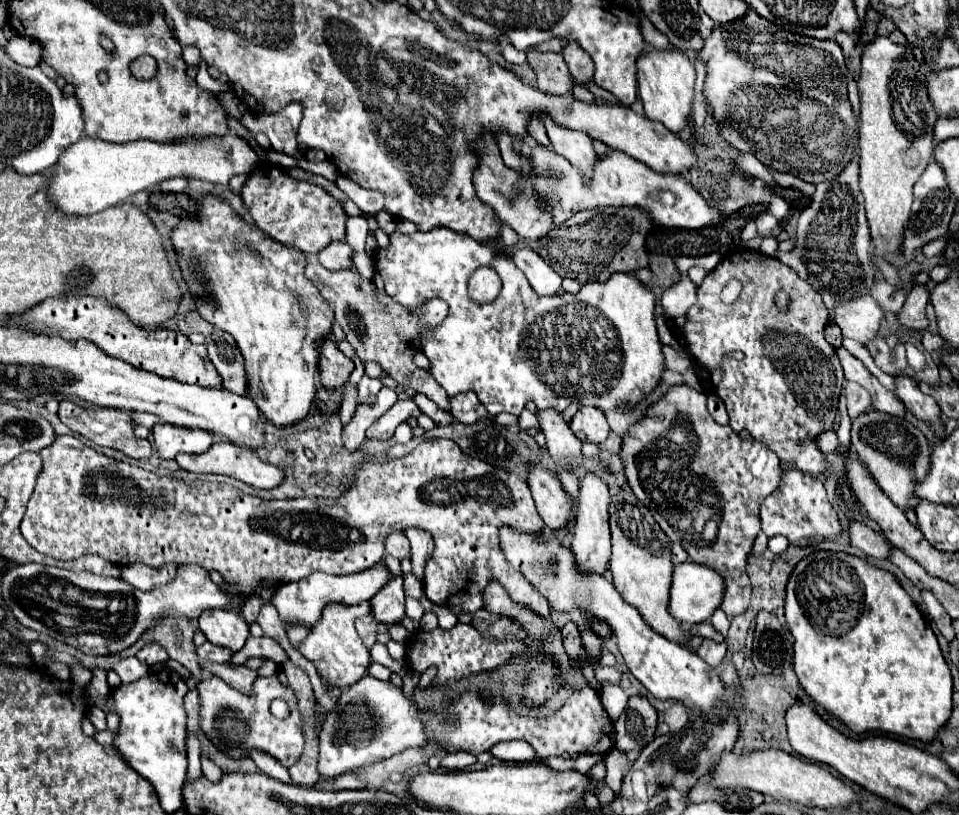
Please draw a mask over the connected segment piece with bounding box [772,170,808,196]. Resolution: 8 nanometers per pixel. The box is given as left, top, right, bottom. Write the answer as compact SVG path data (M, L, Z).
M772 170L772 176L774 176L776 184L780 184L782 188L796 188L804 196L808 196L808 184L806 182L800 182L800 178L796 178L792 174L780 174L780 172L774 172L774 170Z

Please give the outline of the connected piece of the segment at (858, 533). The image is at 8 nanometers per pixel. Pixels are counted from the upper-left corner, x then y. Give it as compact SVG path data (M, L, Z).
M850 522L848 528L848 536L850 536L850 544L860 548L862 552L866 552L872 558L886 558L888 556L888 542L882 534L876 534L874 530L870 530L868 526L860 524L860 522Z

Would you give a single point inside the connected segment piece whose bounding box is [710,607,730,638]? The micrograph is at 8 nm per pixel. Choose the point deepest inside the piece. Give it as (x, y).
(719, 620)

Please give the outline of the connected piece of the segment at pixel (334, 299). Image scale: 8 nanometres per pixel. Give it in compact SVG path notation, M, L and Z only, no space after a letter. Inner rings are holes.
M312 256L308 258L306 278L312 284L316 284L316 288L324 296L324 300L330 304L336 322L342 326L346 340L354 346L356 356L362 362L368 362L368 360L378 362L382 366L382 370L388 376L392 376L398 384L410 386L416 392L426 394L432 402L436 402L438 408L450 412L450 398L448 398L448 394L444 394L444 388L432 378L432 374L428 374L426 370L418 368L412 362L414 352L420 350L420 330L424 326L436 326L438 322L442 322L446 318L448 304L444 300L436 298L436 300L426 302L418 310L404 310L400 304L392 302L392 298L388 298L384 292L380 292L372 280L366 280L360 274L354 274L352 270L332 272L332 270L320 266L320 262Z

